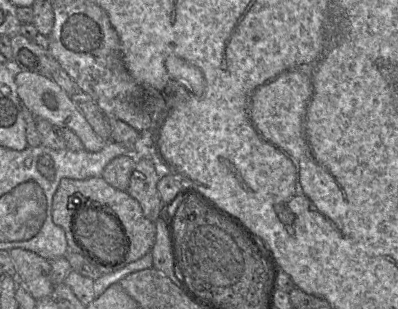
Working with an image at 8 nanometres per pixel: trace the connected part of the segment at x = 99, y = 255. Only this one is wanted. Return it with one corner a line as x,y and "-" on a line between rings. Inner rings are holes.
102,177
84,180
61,179
53,195
52,220
55,225
64,230
68,250
86,257
103,275
118,271
139,260
151,252
155,243
155,223
145,217
138,201
127,191
121,191
109,185

